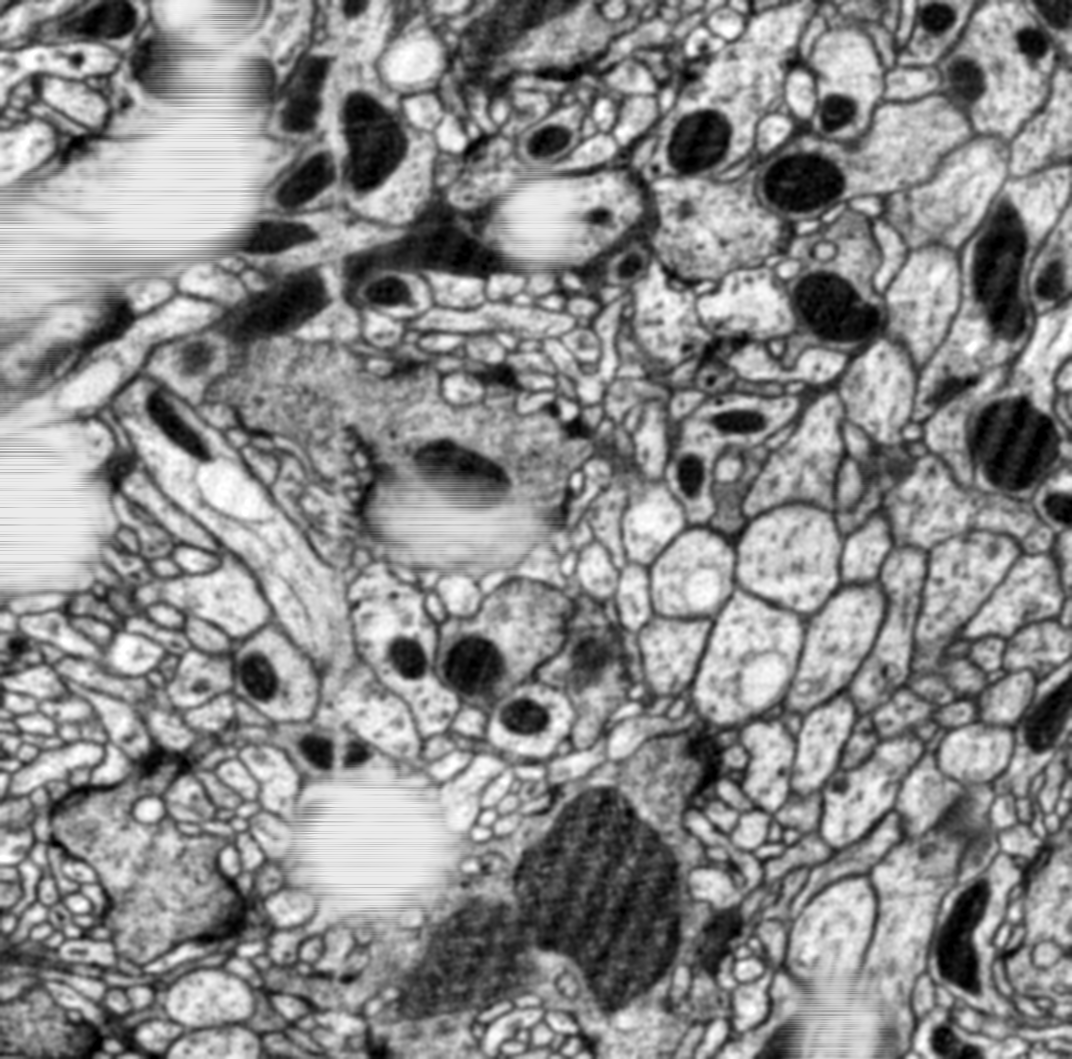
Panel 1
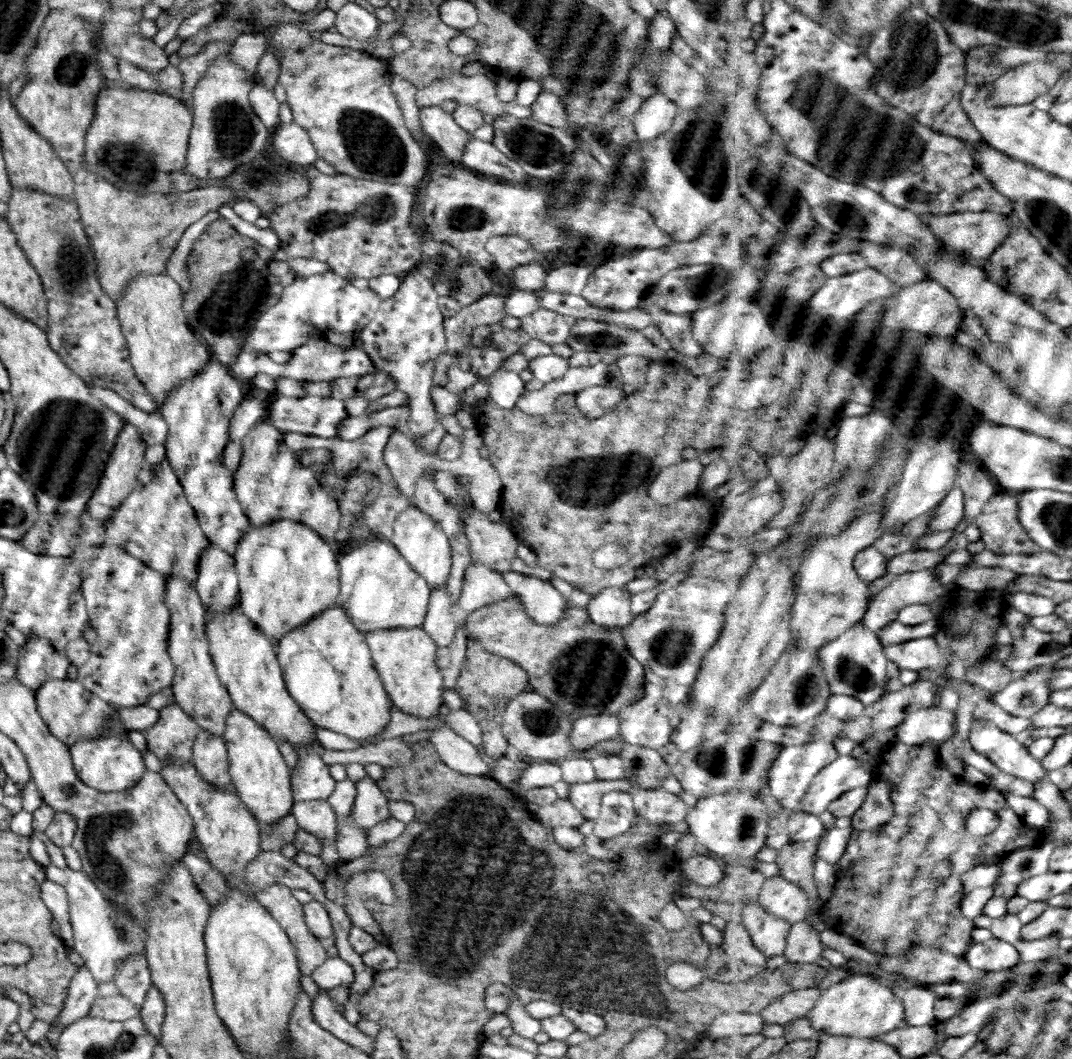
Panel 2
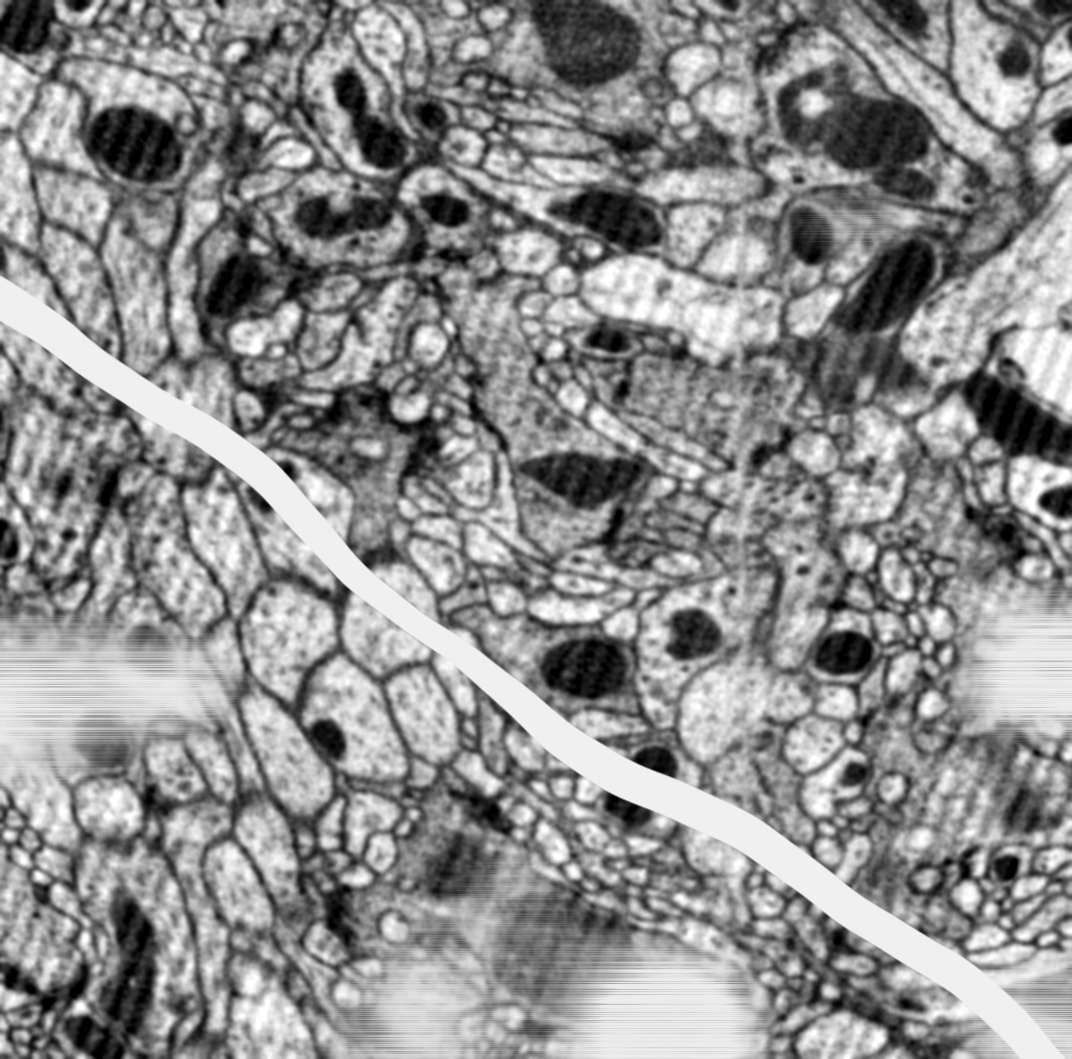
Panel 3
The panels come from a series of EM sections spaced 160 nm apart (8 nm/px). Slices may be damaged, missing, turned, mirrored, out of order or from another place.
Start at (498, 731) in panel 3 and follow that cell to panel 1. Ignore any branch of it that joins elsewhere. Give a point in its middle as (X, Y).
(592, 669)

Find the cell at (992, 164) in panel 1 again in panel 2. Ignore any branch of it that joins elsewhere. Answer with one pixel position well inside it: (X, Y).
(130, 234)

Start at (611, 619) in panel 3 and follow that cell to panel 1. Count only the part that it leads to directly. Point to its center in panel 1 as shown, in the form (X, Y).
(463, 597)

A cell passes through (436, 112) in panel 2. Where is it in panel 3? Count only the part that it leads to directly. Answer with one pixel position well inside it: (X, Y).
(460, 145)

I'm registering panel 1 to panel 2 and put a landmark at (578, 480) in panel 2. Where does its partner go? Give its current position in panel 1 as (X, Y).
(493, 480)

